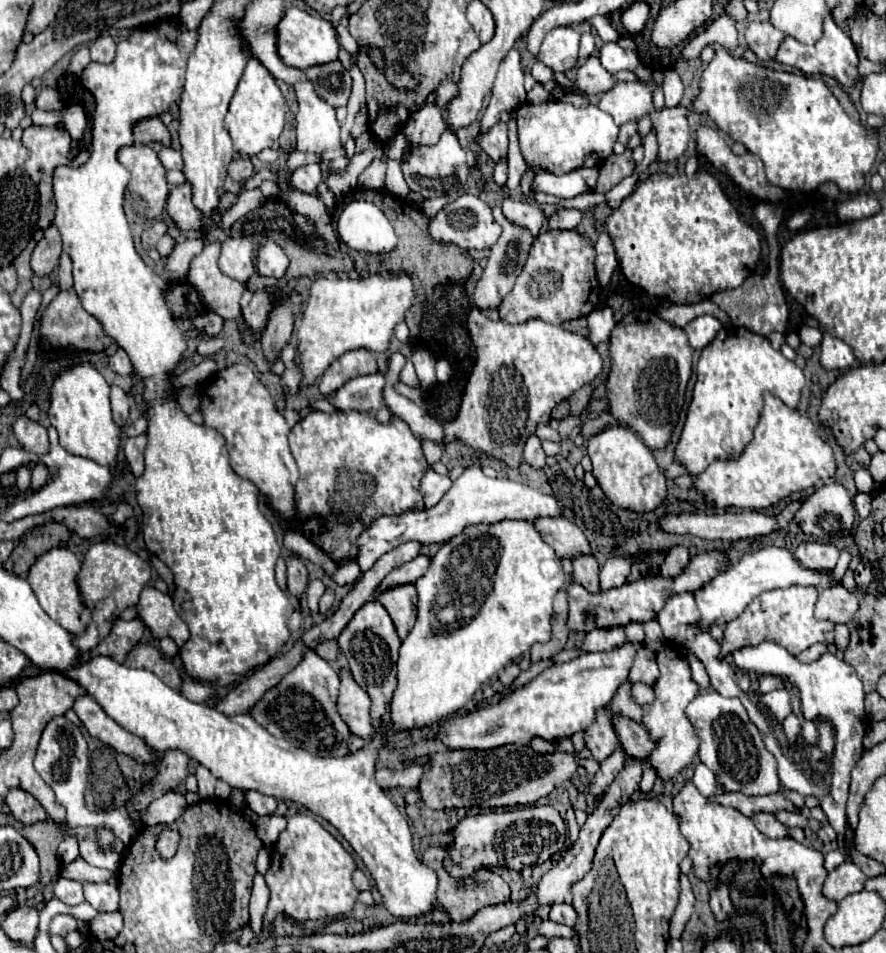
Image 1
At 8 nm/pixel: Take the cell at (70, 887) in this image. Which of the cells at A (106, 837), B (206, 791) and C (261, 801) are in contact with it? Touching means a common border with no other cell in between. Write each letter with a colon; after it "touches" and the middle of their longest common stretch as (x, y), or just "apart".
A: apart
B: apart
C: apart

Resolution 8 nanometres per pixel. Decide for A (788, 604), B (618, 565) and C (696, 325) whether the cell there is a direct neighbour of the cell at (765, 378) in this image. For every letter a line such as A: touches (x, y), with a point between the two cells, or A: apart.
A: apart
B: apart
C: touches (712, 339)

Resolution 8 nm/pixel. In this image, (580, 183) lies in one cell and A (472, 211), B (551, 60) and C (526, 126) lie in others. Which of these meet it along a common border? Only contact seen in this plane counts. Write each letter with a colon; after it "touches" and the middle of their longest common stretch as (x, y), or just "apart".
A: apart
B: apart
C: touches (558, 174)

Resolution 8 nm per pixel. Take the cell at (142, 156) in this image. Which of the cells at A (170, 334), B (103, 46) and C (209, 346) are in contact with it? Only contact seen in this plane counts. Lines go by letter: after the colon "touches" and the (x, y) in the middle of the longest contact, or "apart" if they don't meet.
A: touches (127, 182)
B: apart
C: apart

